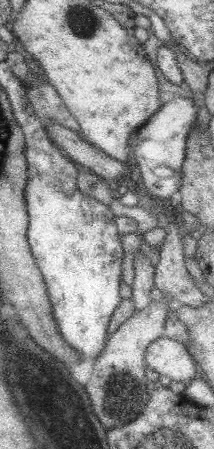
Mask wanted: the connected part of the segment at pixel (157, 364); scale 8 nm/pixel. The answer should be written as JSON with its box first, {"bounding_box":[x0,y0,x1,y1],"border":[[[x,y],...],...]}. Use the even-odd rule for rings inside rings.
{"bounding_box":[144,336,197,386],"border":[[[161,336],[147,345],[144,363],[157,374],[167,376],[169,380],[175,380],[175,382],[182,382],[185,386],[197,377],[196,362],[185,345],[167,337]]]}

